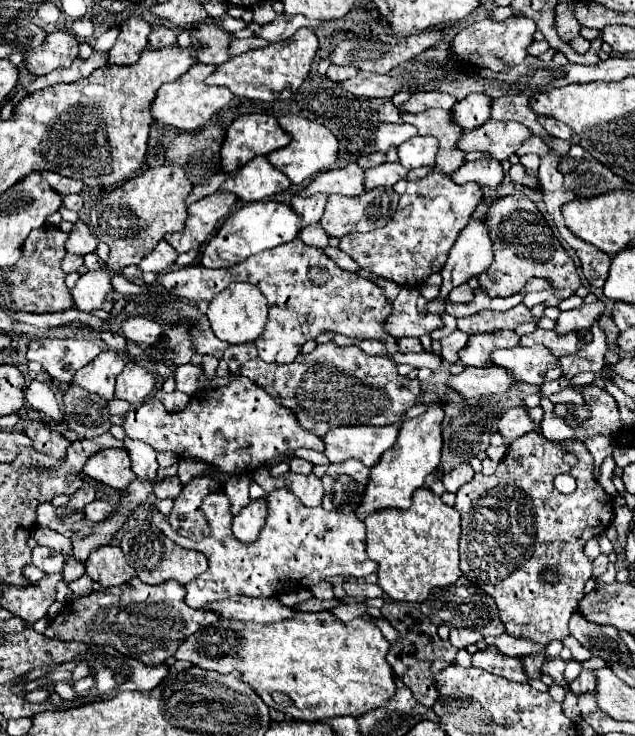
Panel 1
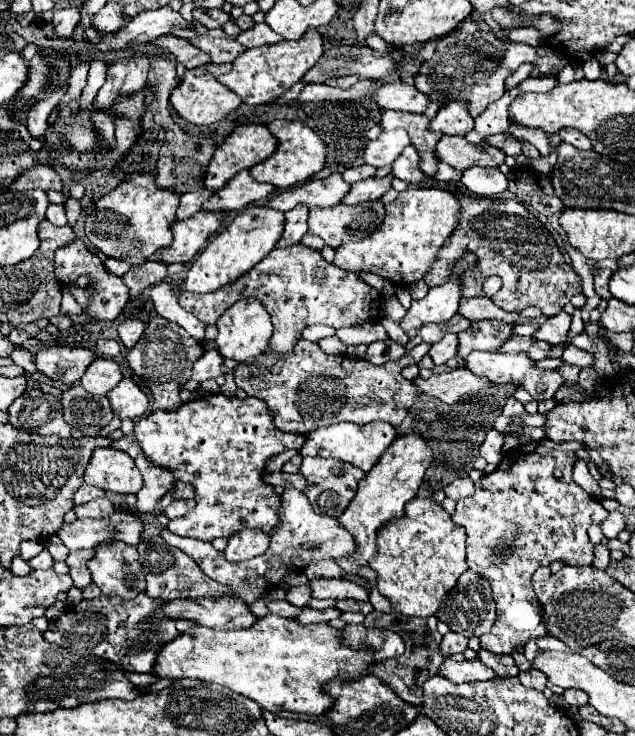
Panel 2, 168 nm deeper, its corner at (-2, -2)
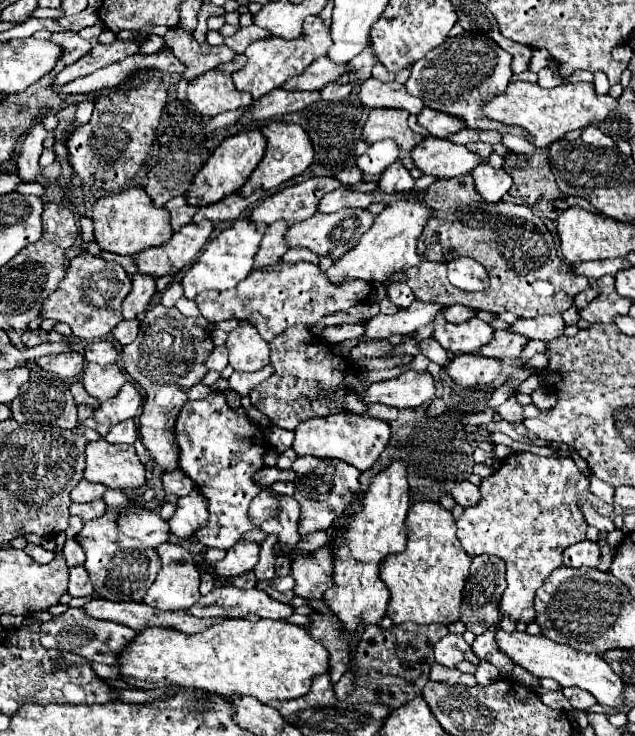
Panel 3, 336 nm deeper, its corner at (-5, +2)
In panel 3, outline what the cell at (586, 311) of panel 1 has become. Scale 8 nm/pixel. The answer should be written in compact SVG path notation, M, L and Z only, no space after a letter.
M542 316L542 318L522 318L512 324L512 332L522 334L530 340L542 340L542 342L552 342L554 338L560 338L564 334L564 320L562 316Z

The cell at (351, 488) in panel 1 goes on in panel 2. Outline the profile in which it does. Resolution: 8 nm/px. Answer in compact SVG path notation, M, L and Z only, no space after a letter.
M303 458L299 472L307 478L307 488L303 490L303 494L309 498L313 510L317 510L317 514L323 514L323 516L343 514L343 510L347 508L347 504L357 492L357 482L365 476L363 470L347 462L339 462L337 458L327 458L327 460L325 458Z

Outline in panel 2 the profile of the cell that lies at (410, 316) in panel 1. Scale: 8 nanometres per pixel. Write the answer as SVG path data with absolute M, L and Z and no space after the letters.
M363 322L359 326L351 326L351 328L339 328L335 332L335 336L343 342L343 344L371 344L371 342L379 342L383 338L389 338L385 334L385 328L379 322Z

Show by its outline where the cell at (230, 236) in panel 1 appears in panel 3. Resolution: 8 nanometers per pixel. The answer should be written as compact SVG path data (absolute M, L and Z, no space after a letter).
M240 218L236 220L230 228L222 230L214 240L208 242L206 250L202 252L202 256L198 258L198 262L194 262L184 278L182 278L182 286L184 286L184 296L194 300L194 296L198 292L204 290L228 290L232 286L236 286L238 282L242 282L254 266L254 254L258 252L258 246L266 234L268 226L262 226L258 222L250 222L250 218Z

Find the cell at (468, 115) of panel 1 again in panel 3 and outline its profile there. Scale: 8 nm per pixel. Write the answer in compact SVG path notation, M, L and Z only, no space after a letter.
M424 108L418 114L418 124L438 138L448 138L450 134L466 128L466 124L460 118L450 118L450 114L438 114L438 110L430 108Z

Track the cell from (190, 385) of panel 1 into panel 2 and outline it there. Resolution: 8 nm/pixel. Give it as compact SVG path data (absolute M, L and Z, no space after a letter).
M205 350L205 354L193 364L193 380L203 382L209 378L223 376L221 364L223 364L223 358L217 350Z

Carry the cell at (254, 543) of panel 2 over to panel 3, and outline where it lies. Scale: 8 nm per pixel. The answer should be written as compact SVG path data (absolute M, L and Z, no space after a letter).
M240 540L232 548L226 550L224 560L214 564L214 574L228 576L228 578L244 574L256 566L258 552L260 552L260 542Z

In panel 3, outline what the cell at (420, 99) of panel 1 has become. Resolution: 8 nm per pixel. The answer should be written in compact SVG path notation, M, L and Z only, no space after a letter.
M368 78L360 86L360 100L370 108L402 108L410 114L418 114L424 106L420 98L408 94L404 84L398 82L380 82Z

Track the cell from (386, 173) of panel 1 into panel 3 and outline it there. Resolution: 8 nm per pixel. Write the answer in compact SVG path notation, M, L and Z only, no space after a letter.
M344 184L338 190L326 194L326 198L320 200L318 204L318 212L330 214L330 212L338 212L342 208L354 206L354 208L368 208L368 204L372 202L372 194L370 192L356 192L352 190L352 186Z

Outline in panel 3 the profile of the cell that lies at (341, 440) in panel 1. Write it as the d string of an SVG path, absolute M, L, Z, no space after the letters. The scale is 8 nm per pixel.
M332 414L326 418L312 418L302 422L296 430L294 430L296 438L292 442L292 448L298 452L298 456L316 456L316 458L340 458L344 462L348 462L350 466L356 466L358 470L368 470L378 456L382 454L382 450L386 448L392 432L390 432L390 424L376 420L376 418L368 418L368 416L358 416L358 414Z

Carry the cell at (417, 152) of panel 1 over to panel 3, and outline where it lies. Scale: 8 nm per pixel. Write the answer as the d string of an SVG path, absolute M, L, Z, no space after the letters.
M396 160L386 172L382 172L378 184L384 192L392 194L392 192L404 192L404 190L410 190L414 186L414 178L412 174L402 166L402 160Z

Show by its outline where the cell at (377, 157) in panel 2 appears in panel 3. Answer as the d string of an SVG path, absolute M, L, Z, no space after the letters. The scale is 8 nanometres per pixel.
M390 140L376 142L356 162L364 174L382 174L398 158L398 144Z

